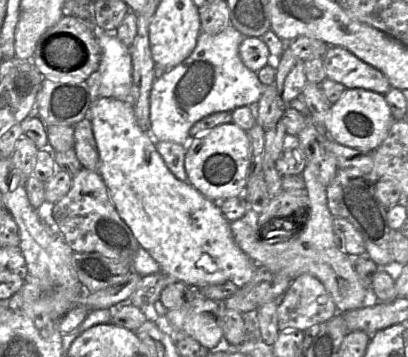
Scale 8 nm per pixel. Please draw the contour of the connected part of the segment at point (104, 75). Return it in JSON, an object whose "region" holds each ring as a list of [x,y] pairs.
{"region":[[[94,28],[94,33],[101,49],[101,60],[98,70],[86,80],[92,102],[97,98],[107,97],[127,101],[132,105],[133,79],[130,48],[126,47],[115,33],[106,33],[97,28]]]}

